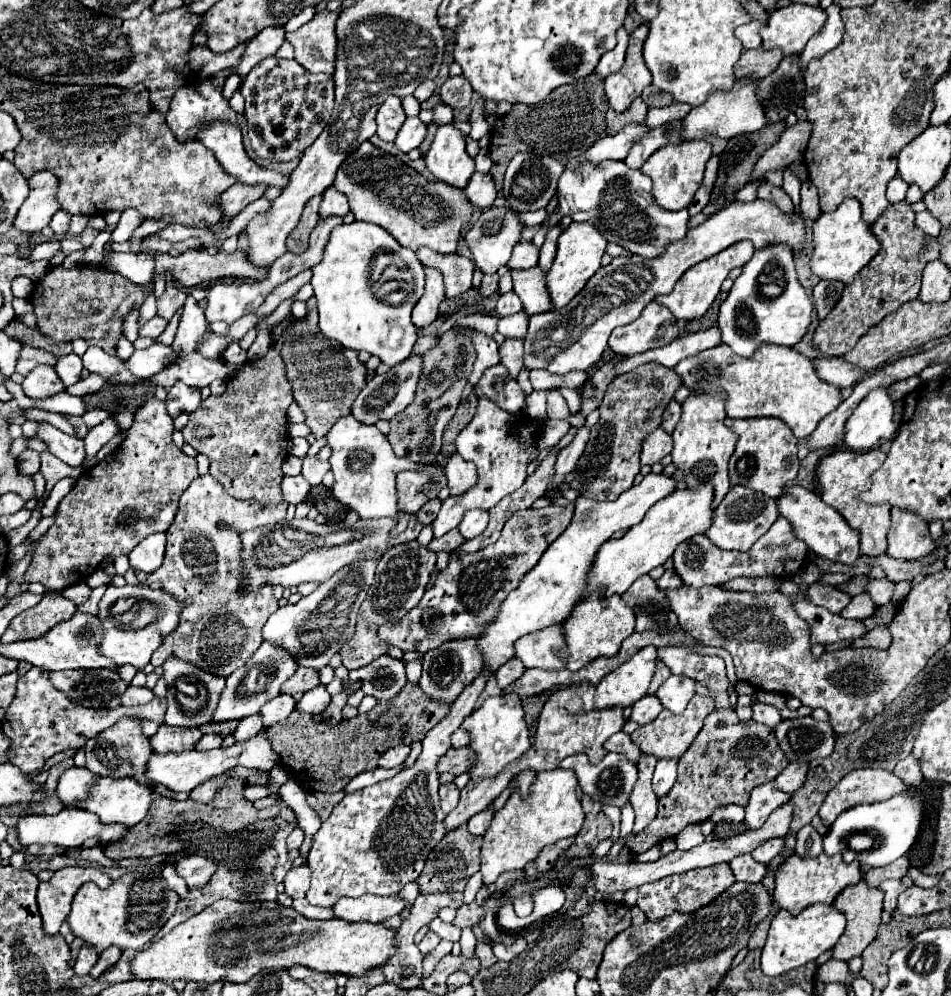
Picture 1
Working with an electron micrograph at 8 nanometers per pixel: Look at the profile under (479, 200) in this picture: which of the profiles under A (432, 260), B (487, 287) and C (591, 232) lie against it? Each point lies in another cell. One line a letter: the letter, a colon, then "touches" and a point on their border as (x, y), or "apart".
A: apart
B: apart
C: apart

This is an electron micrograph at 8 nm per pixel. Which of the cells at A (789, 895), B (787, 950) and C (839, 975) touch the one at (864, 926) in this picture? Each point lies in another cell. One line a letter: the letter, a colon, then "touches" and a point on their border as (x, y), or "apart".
A: touches (846, 887)
B: touches (845, 924)
C: touches (839, 959)

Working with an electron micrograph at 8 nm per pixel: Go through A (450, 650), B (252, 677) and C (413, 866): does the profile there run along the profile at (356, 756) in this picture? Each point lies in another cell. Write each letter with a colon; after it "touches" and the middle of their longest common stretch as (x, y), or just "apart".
A: touches (432, 699)
B: apart
C: touches (437, 723)

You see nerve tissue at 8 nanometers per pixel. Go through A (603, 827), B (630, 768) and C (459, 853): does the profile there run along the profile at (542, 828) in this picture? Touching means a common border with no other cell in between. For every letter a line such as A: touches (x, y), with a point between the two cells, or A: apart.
A: touches (584, 815)
B: touches (575, 775)
C: touches (480, 853)

